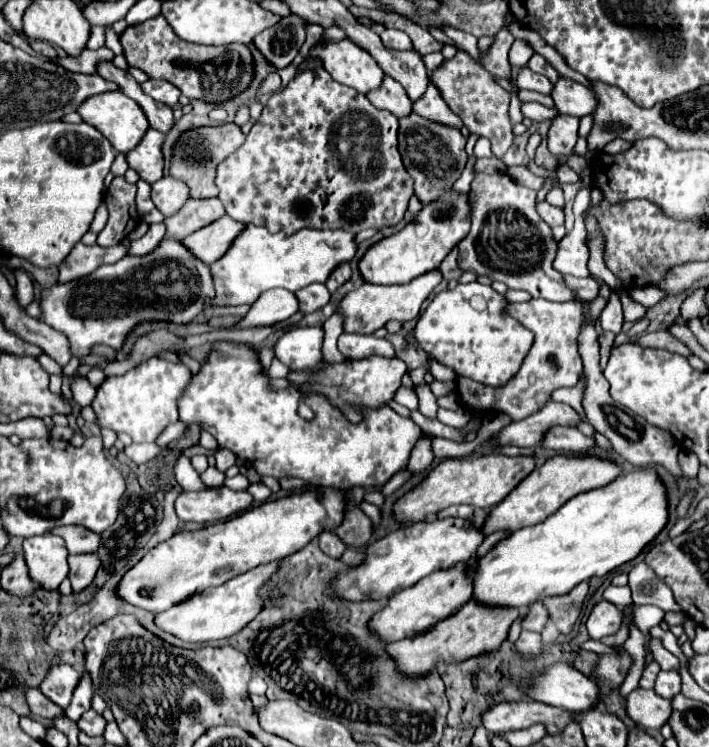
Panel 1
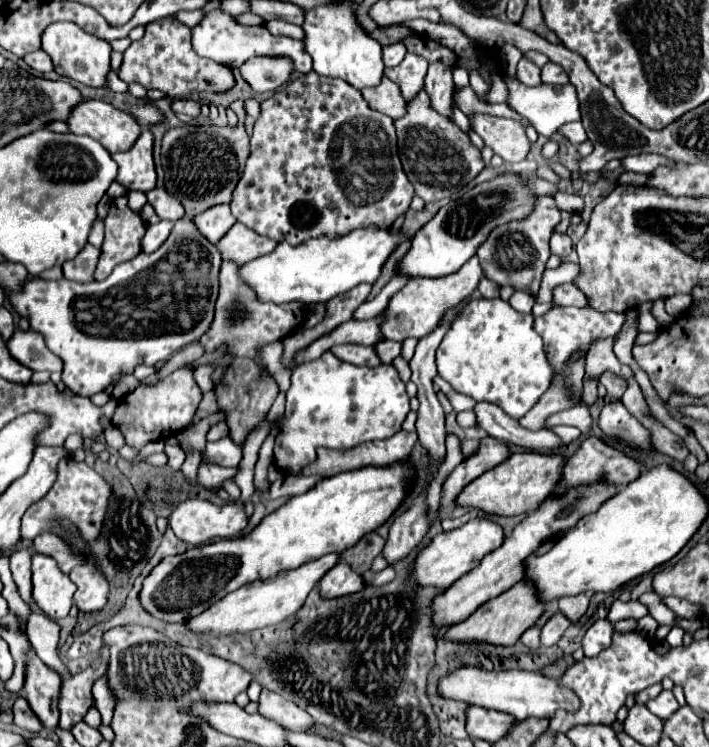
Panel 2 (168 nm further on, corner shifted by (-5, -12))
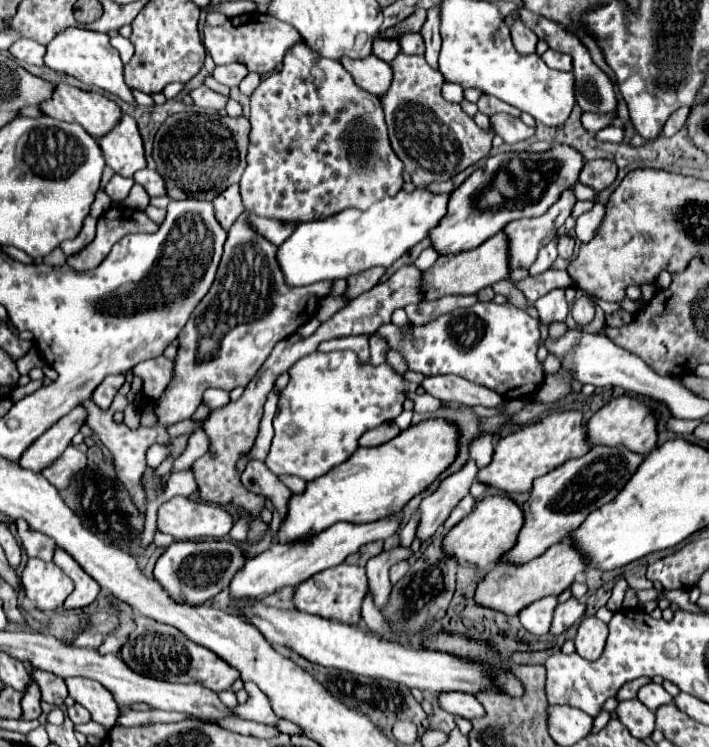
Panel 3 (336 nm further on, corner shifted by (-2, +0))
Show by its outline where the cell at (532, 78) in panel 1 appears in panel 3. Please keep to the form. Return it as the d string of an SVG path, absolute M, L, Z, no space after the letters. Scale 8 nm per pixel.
M515 18L513 26L511 26L511 38L513 38L513 44L519 52L527 54L527 52L535 52L535 44L537 44L537 36L535 32L531 32L523 22L521 18Z

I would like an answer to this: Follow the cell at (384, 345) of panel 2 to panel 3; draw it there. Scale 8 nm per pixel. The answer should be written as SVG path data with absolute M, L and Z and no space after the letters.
M371 336L369 346L371 346L371 364L381 366L385 362L385 356L387 356L389 348L383 344L383 340L379 340L379 336Z

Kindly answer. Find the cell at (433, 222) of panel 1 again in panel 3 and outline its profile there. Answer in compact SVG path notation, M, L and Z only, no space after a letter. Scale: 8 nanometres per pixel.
M561 144L545 152L501 152L487 158L485 166L475 170L457 190L451 192L451 204L447 216L439 222L439 228L431 232L433 248L439 254L465 252L495 236L505 224L545 214L563 190L575 186L583 168L583 156L577 148Z

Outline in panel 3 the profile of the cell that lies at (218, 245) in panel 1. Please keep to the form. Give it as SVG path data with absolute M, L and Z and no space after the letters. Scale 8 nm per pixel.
M251 214L251 226L257 230L257 232L263 232L263 236L267 236L267 240L271 240L273 244L283 244L291 232L299 226L299 222L281 222L281 220L275 220L275 218L259 218L255 214Z

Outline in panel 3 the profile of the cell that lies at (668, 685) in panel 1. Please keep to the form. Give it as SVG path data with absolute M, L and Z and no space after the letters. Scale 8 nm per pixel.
M645 684L639 688L639 694L637 698L649 708L649 710L655 710L667 702L673 700L673 696L669 696L661 684Z

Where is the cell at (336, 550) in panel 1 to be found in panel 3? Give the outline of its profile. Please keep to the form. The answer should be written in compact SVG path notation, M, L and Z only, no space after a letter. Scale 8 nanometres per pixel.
M339 564L339 568L329 568L319 576L311 576L311 580L299 584L293 594L293 604L297 610L323 616L327 620L339 620L341 624L359 624L361 622L361 604L367 594L367 576L365 568Z

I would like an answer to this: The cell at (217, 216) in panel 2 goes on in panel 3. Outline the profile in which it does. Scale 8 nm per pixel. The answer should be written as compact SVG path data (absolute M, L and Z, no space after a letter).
M239 184L229 186L225 192L221 192L215 200L215 216L219 220L219 224L223 224L225 230L231 228L231 224L237 220L237 216L243 214L243 202L241 202L241 194L239 194Z

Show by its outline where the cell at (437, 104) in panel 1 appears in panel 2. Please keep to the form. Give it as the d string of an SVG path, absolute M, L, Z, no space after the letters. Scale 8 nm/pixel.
M440 62L430 64L426 80L424 80L424 88L426 88L428 96L430 96L432 108L440 116L452 118L452 108L454 108L454 100L452 100L452 90L454 90L452 68L446 68Z

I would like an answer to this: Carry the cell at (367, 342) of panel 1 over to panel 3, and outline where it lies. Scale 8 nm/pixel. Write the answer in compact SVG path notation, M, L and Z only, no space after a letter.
M343 336L343 338L335 338L335 340L327 340L321 342L319 352L335 352L335 350L353 350L359 358L361 364L365 364L369 360L369 342L367 336Z

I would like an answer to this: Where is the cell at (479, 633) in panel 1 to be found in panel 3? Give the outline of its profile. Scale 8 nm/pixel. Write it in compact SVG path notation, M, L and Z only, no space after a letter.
M561 542L527 564L507 564L505 560L501 560L477 586L475 600L485 608L493 608L509 616L519 614L527 604L535 600L543 596L559 596L563 590L567 590L573 584L575 576L587 568L587 560L583 556L585 554L575 548L573 542Z

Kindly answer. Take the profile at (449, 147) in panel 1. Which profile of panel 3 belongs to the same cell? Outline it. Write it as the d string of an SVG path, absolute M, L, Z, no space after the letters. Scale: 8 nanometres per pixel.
M399 52L391 62L393 82L381 96L385 122L389 128L391 148L403 162L415 186L427 186L441 180L451 180L461 170L485 158L491 150L495 130L481 130L459 104L447 102L441 96L443 76L433 70L425 56Z

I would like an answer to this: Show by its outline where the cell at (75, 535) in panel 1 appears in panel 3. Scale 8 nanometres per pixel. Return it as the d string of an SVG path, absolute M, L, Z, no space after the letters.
M15 520L15 524L17 524L17 534L21 538L21 544L23 544L23 550L27 552L27 556L49 562L53 558L55 542L49 536L45 536L43 532L31 530L25 520Z

